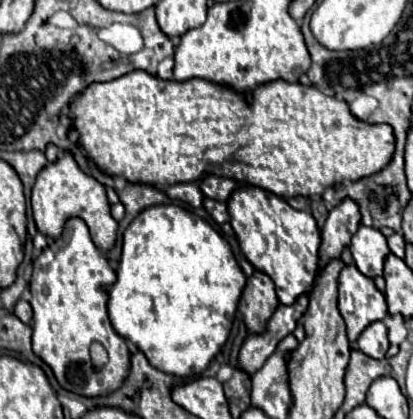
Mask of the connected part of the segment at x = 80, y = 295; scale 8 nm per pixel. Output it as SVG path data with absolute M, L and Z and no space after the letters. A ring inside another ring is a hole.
M73 218L65 224L65 230L61 234L65 240L55 240L51 242L51 246L35 260L33 264L33 276L29 282L29 290L33 294L31 298L31 306L33 306L33 320L31 320L31 328L33 328L33 352L35 356L39 356L55 374L57 382L75 394L81 396L105 396L115 392L123 380L129 374L129 348L127 348L127 340L121 338L107 316L107 300L109 294L105 290L105 286L113 286L115 284L115 270L109 266L107 258L99 252L99 248L93 244L91 234L87 224L81 218ZM93 342L101 342L103 348L109 354L109 362L103 368L95 368L89 356L89 346Z

